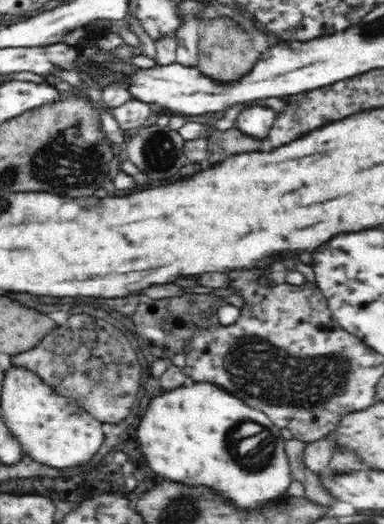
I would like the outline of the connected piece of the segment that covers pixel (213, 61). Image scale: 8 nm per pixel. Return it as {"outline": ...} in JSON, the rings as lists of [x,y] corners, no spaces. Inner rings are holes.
{"outline":[[[213,16],[203,22],[201,26],[199,57],[196,67],[203,75],[220,84],[228,84],[240,80],[251,71],[259,59],[260,52],[254,49],[252,38],[240,25],[227,18]]]}

